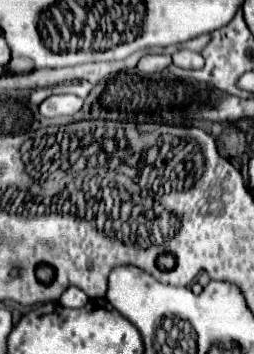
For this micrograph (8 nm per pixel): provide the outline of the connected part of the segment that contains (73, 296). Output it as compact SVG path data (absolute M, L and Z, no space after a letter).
M68 287L68 289L62 293L62 297L60 297L60 305L62 305L62 307L72 307L72 309L86 305L86 301L88 301L86 293L84 293L82 289L78 289L78 287Z

